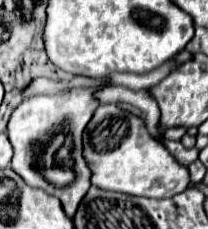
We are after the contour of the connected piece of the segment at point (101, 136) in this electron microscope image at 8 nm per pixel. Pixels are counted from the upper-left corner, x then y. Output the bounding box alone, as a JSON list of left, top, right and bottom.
[84,104,190,198]

